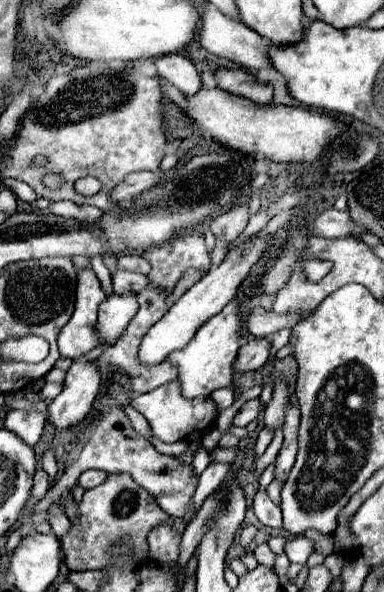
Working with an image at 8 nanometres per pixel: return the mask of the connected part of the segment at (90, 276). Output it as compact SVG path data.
M79 269L77 271L77 299L75 311L69 323L59 333L59 353L63 357L79 357L89 353L93 347L99 345L95 335L97 323L97 307L106 299L93 269Z

